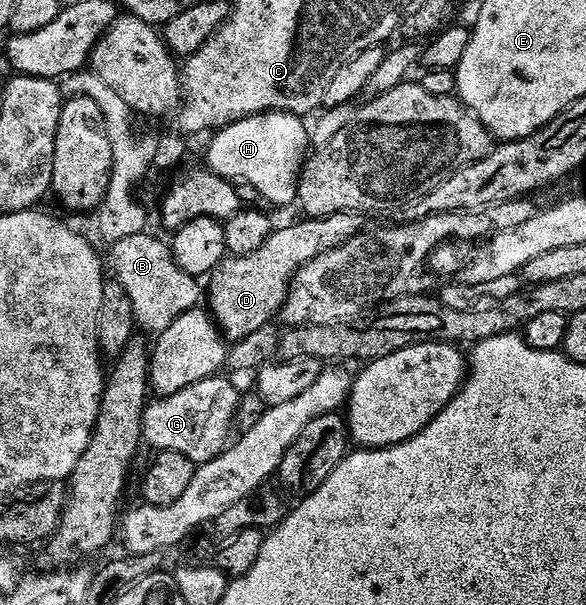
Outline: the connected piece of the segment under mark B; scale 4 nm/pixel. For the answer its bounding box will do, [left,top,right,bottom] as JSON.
[112,231,203,334]

